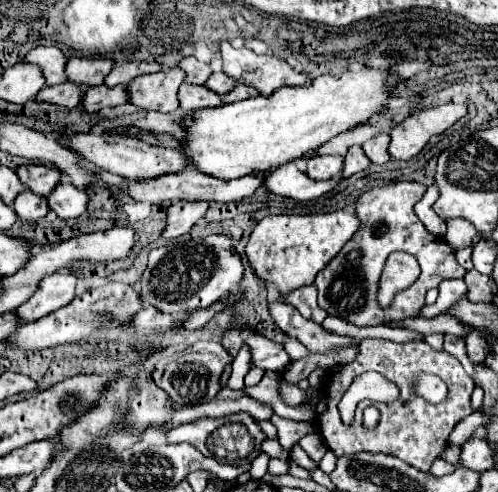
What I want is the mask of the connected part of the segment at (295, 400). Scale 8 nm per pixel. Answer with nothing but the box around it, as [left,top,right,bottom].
[279,379,305,407]

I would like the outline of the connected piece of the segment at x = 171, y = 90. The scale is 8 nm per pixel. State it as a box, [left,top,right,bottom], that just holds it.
[125,67,185,113]

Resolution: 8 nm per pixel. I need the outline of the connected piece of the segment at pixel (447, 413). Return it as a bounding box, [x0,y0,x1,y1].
[319,339,473,471]

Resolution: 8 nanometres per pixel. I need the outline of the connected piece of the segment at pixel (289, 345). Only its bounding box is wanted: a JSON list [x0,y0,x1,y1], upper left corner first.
[281,335,309,361]

